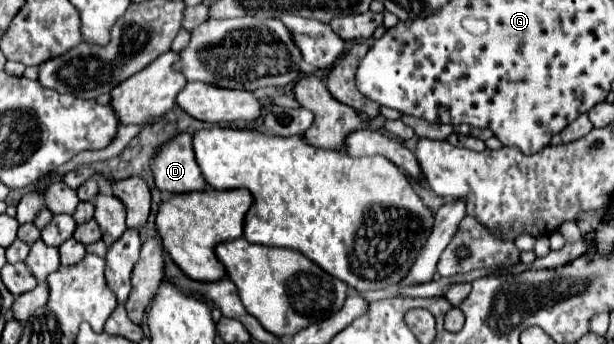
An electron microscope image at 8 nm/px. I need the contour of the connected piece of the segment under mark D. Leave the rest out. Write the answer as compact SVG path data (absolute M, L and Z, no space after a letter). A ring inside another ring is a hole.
M181 133L161 147L159 155L153 161L153 175L155 175L157 189L163 193L191 193L191 191L201 191L207 187L205 177L201 175L201 169L195 161L193 143L191 143L189 133Z

